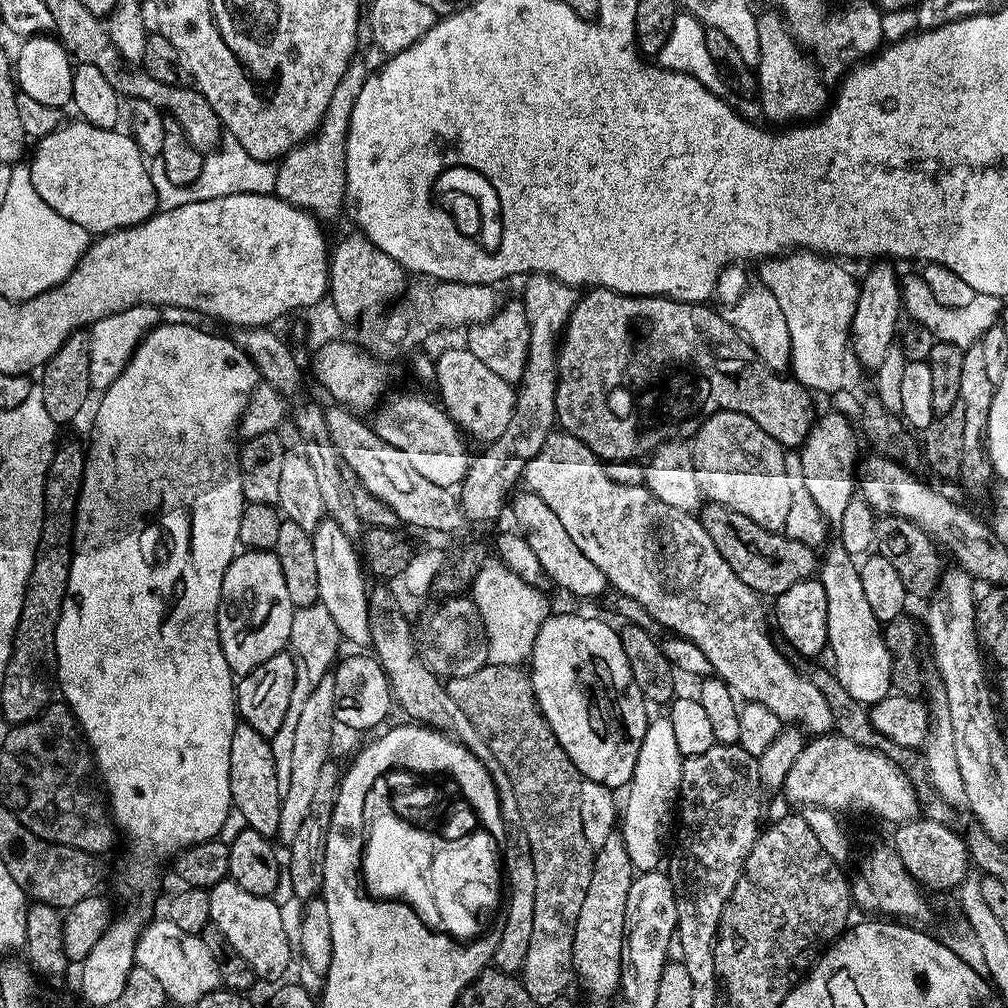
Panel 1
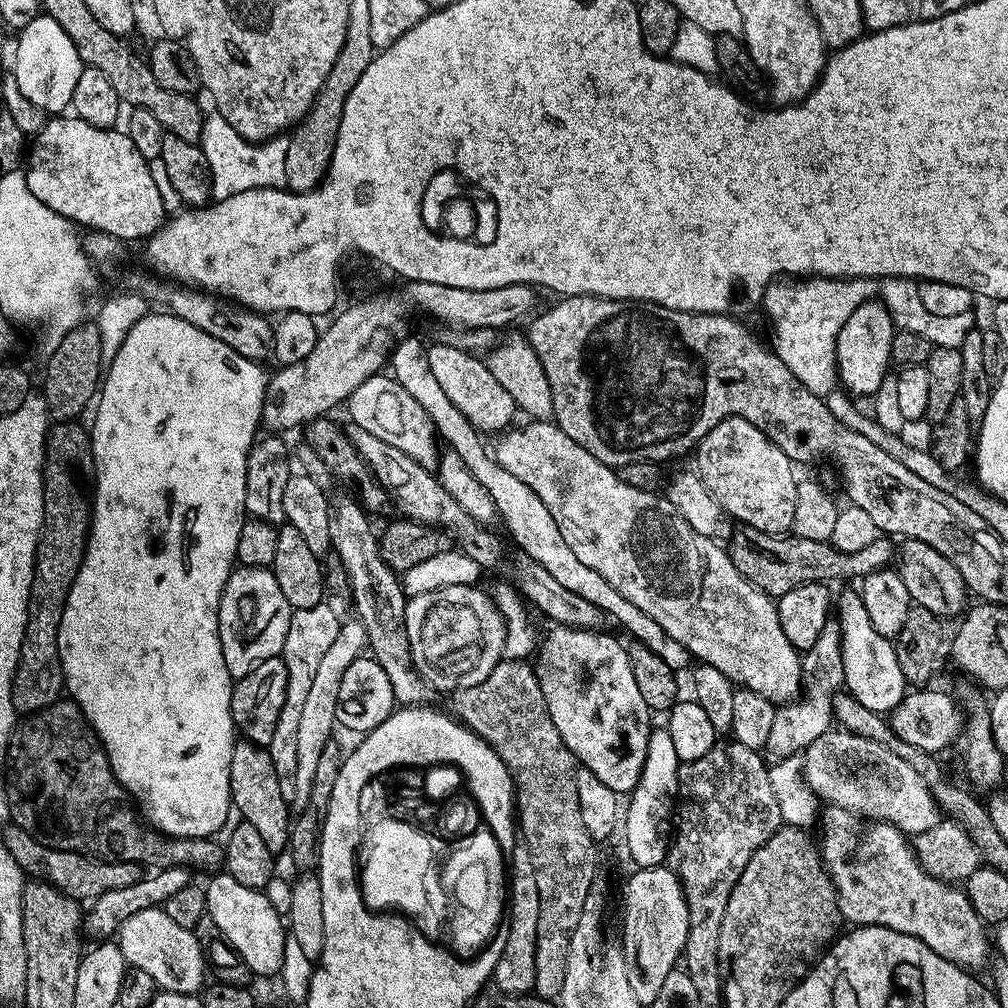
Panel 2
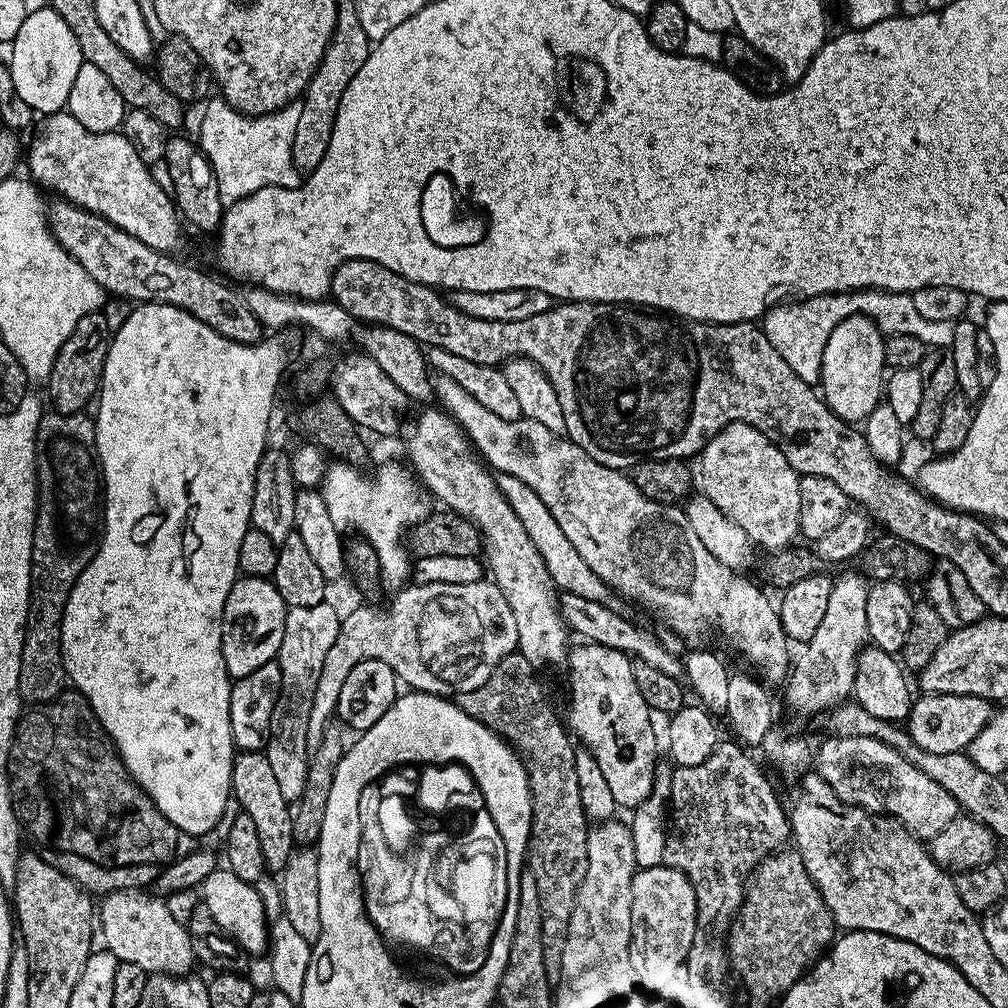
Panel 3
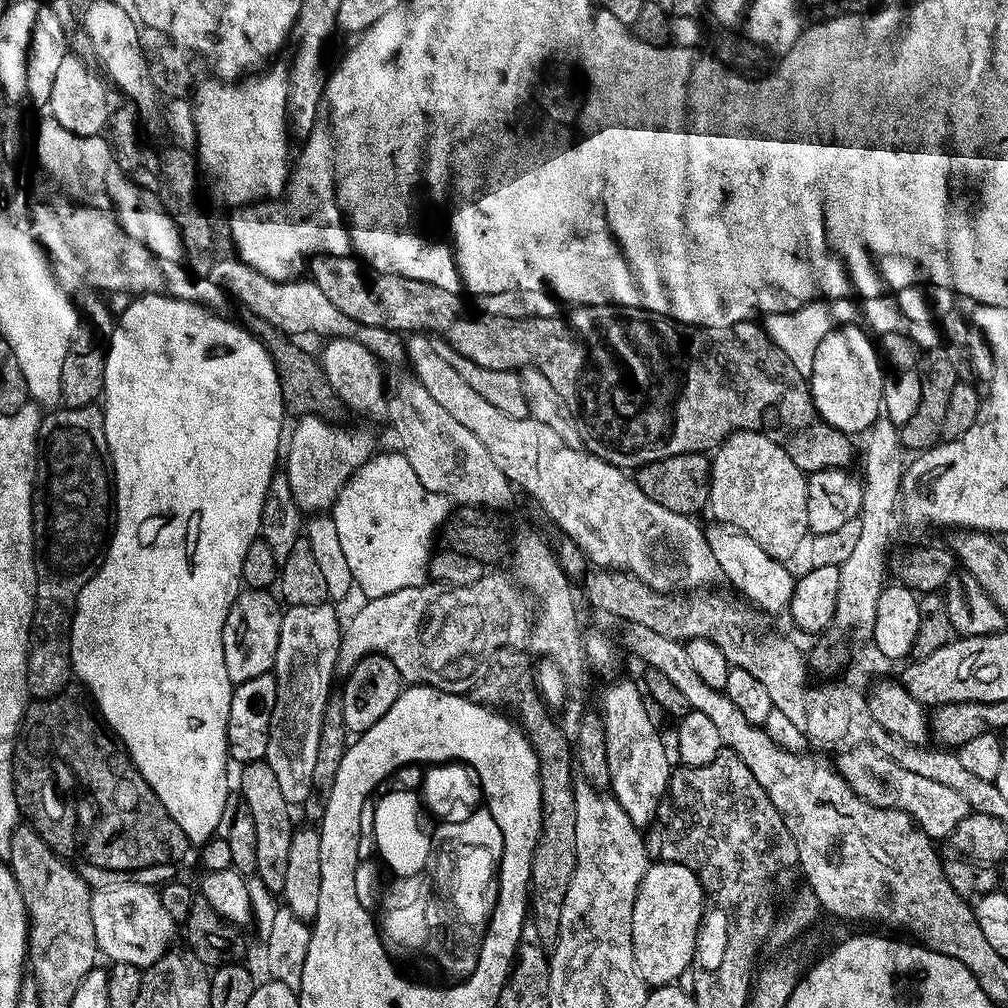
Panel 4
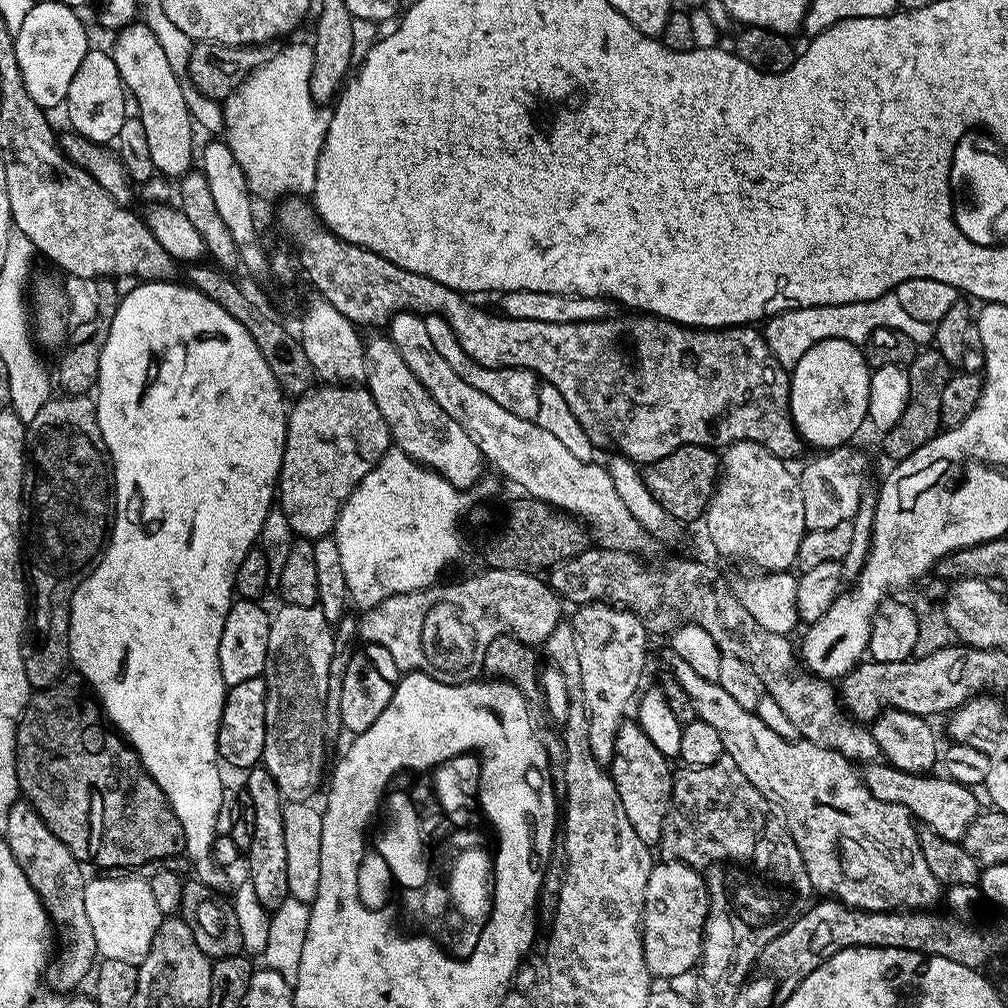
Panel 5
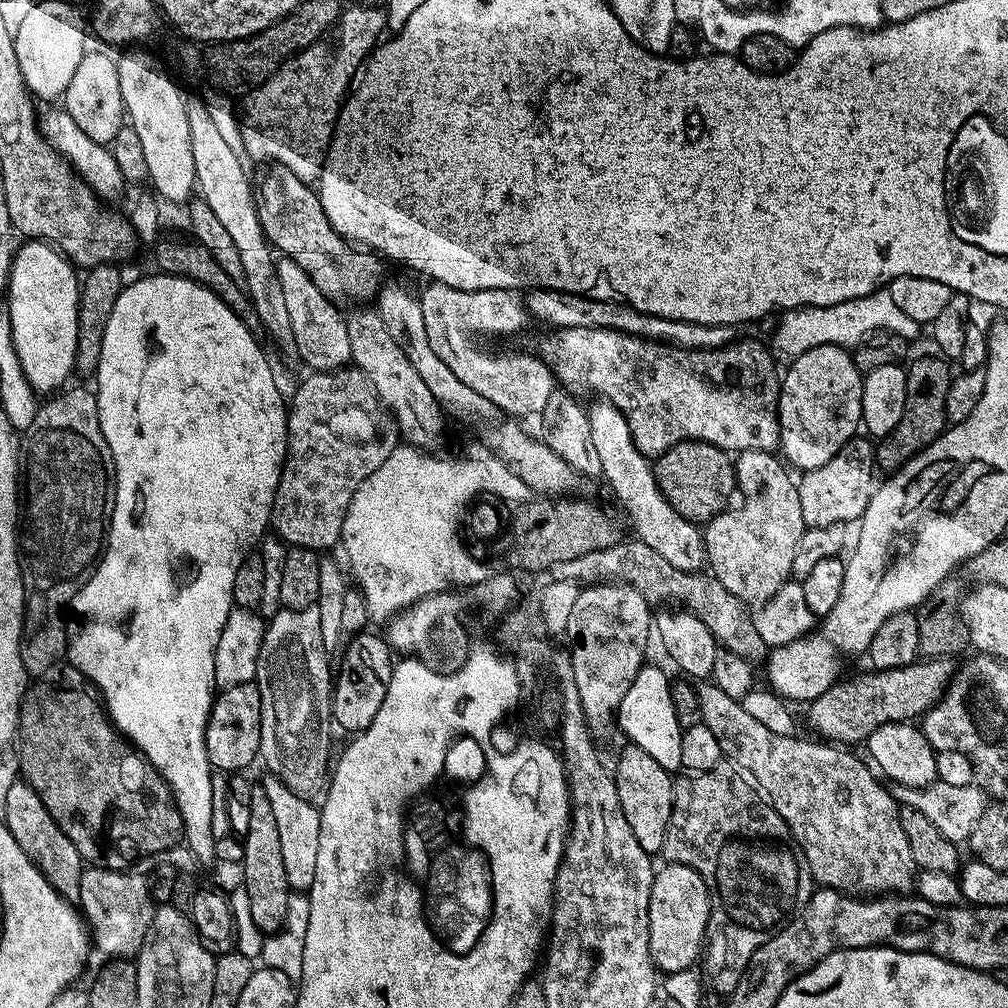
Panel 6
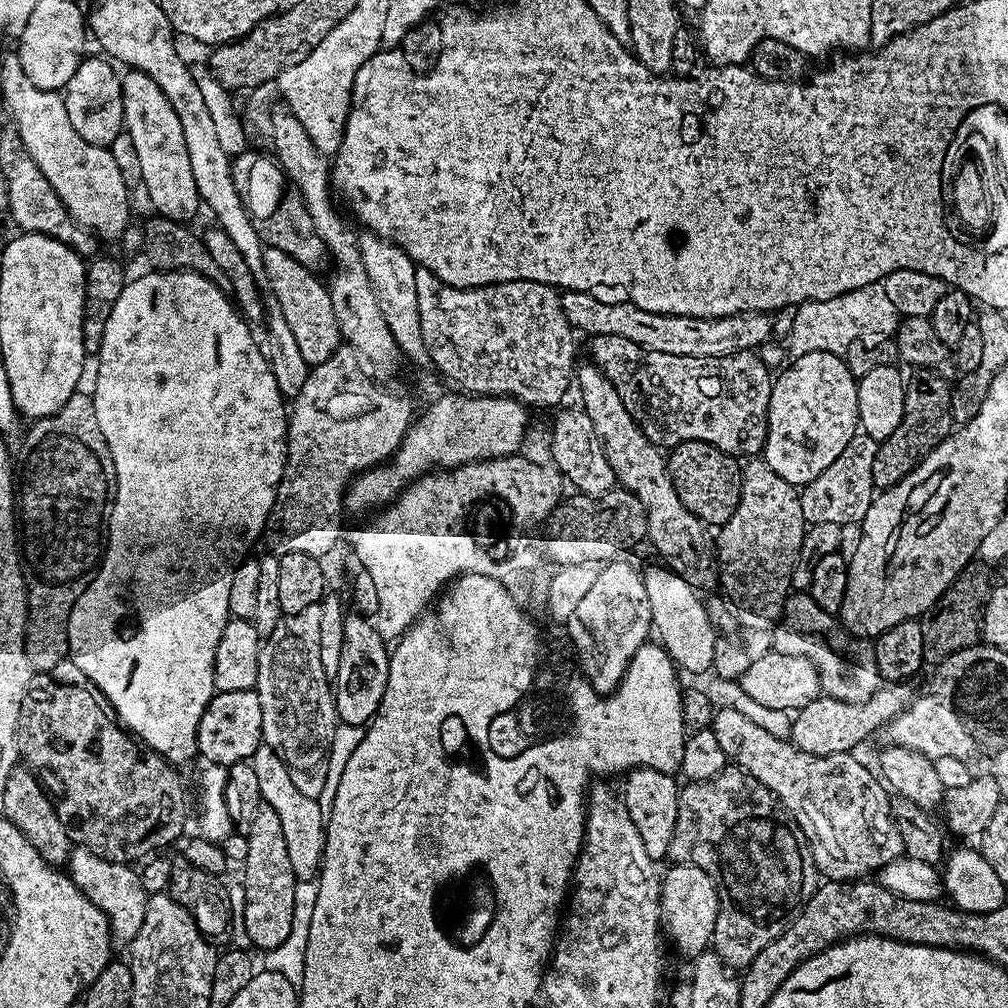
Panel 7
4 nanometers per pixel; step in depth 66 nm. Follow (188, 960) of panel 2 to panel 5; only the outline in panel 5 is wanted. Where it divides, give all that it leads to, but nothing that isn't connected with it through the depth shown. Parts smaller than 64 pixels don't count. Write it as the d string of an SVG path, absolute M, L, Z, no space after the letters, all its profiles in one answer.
M100 874L97 880L85 883L84 897L97 953L104 960L141 964L155 944L162 923L151 883L137 874Z

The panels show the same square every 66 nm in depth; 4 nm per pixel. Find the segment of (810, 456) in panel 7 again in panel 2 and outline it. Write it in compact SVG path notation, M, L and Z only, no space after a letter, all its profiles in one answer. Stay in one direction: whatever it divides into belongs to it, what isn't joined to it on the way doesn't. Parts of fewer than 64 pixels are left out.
M876 298L865 301L846 319L846 324L837 336L836 370L839 373L839 383L853 397L875 397L878 386L882 386L885 376L889 375L893 331L892 315L888 312L887 303Z

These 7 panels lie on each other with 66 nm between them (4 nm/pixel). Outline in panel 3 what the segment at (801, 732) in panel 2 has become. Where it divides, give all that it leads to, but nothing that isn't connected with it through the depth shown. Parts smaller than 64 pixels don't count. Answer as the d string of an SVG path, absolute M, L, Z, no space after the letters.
M844 572L839 577L838 575L832 581L832 589L830 590L830 599L826 601L826 615L822 618L822 623L818 625L818 630L814 633L814 638L803 641L802 647L804 648L800 652L800 657L795 657L794 663L790 668L790 675L787 677L786 685L788 689L785 690L784 696L788 699L788 704L796 712L821 712L821 714L827 713L829 710L836 707L836 705L847 701L849 697L853 695L856 686L856 662L860 657L862 649L865 647L868 640L868 627L866 626L866 598L868 597L868 590L870 587L870 581L867 576L856 572Z

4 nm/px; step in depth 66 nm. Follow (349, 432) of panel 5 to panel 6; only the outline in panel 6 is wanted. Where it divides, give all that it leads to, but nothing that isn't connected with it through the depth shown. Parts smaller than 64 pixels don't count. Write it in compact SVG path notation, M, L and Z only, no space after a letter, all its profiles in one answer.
M345 366L334 372L312 372L301 382L296 388L296 393L290 396L290 407L288 408L288 456L284 460L284 469L280 475L278 482L278 490L276 491L276 501L272 507L272 526L275 535L291 547L309 548L312 551L320 552L322 548L330 550L335 543L341 541L341 528L346 518L346 510L350 506L350 502L354 498L354 490L358 490L358 486L362 486L362 482L366 478L370 478L370 474L374 474L374 470L378 470L378 466L382 466L382 462L386 462L386 458L390 458L390 454L396 449L398 441L401 439L400 430L396 427L396 419L392 417L392 413L385 410L379 398L376 397L376 391L372 389L372 383L364 376L364 373L352 366Z

